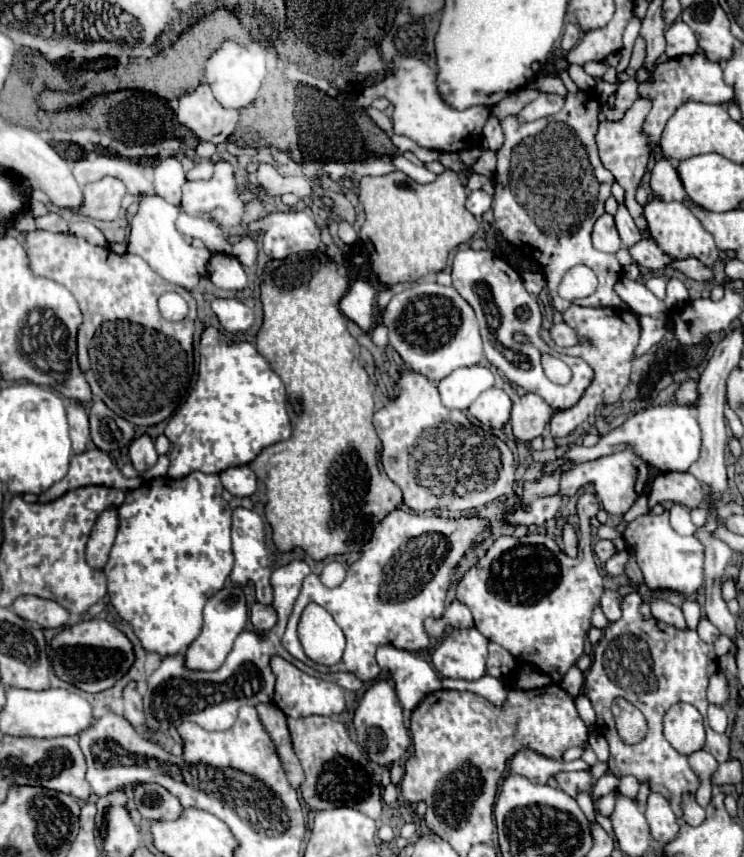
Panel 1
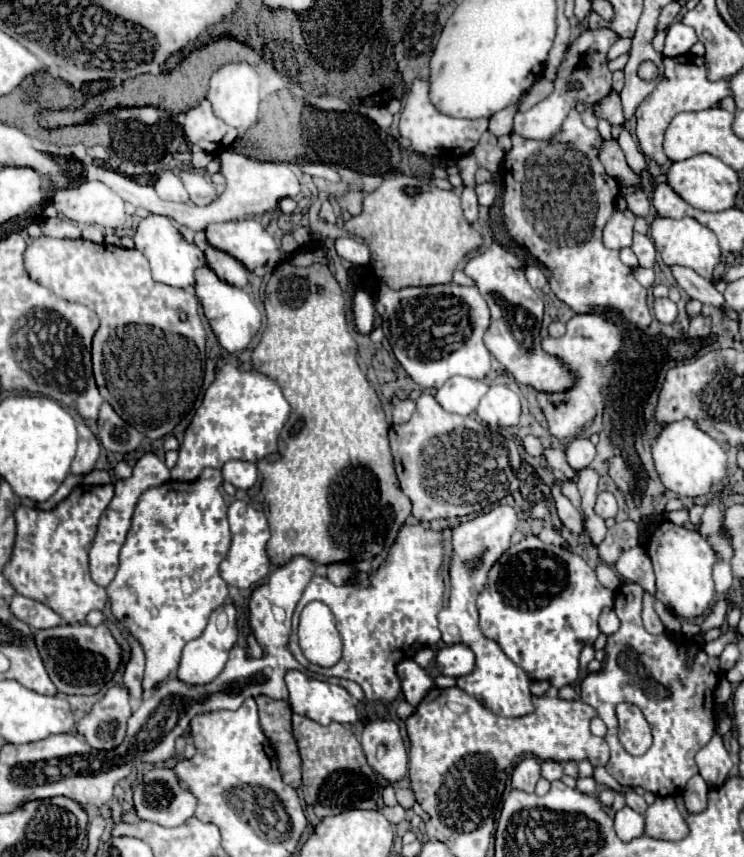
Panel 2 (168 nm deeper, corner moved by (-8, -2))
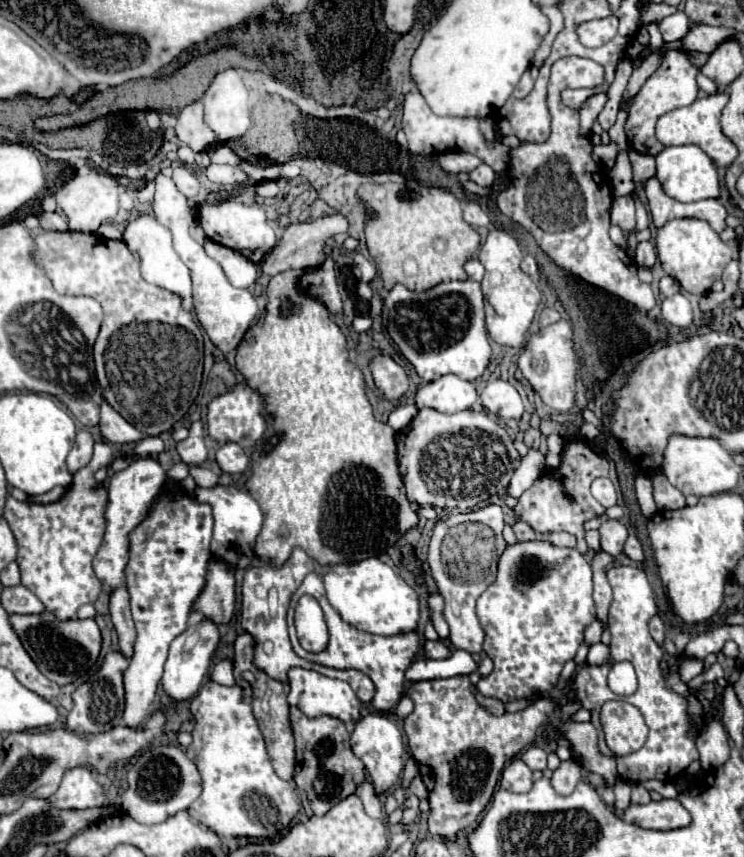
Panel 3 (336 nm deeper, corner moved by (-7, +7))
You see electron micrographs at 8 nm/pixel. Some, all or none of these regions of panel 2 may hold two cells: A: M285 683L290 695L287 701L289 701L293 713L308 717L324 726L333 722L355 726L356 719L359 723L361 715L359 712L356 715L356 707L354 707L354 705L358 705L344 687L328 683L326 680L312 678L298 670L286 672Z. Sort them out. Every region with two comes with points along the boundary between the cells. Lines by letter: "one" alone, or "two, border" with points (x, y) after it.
A: one

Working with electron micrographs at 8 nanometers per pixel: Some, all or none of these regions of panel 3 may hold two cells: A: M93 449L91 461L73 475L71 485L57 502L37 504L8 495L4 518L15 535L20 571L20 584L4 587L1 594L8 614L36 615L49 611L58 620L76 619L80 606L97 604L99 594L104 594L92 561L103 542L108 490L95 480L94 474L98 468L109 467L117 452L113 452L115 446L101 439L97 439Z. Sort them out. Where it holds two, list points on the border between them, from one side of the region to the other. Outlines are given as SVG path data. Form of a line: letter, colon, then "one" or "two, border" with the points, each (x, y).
A: two, border (20, 583), (42, 603), (46, 610)

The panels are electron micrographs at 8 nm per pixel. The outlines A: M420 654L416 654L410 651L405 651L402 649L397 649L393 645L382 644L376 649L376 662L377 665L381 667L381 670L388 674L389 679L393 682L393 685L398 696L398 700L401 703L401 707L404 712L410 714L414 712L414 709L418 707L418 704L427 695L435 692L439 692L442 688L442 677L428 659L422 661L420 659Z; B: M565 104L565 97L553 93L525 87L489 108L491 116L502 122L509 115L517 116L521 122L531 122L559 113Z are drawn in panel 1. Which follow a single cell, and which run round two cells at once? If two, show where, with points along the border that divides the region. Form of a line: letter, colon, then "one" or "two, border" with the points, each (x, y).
A: one
B: two, border (540, 90), (537, 97), (517, 116)

